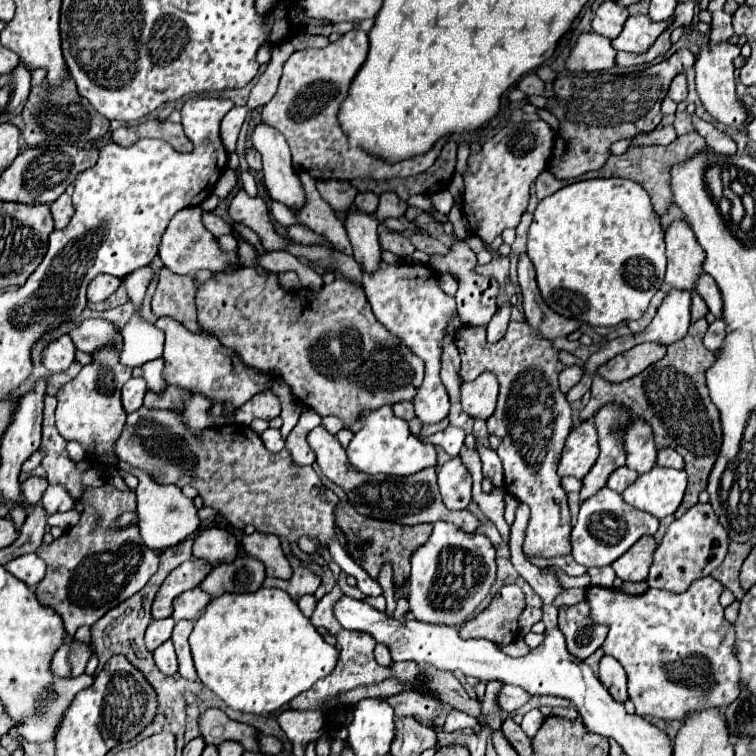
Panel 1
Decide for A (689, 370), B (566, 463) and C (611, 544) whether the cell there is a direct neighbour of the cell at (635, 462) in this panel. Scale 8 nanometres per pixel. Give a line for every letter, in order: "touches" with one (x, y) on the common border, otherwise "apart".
A: touches (651, 429)
B: apart
C: apart

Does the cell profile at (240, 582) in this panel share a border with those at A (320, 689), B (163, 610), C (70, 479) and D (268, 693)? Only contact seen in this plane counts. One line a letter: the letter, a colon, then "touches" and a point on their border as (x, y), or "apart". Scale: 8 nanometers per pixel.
A: apart
B: touches (206, 575)
C: apart
D: touches (237, 593)

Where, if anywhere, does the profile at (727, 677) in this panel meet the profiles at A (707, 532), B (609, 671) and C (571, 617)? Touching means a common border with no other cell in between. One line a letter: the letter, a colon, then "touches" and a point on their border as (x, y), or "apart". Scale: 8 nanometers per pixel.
A: touches (682, 591)
B: touches (623, 669)
C: touches (597, 622)

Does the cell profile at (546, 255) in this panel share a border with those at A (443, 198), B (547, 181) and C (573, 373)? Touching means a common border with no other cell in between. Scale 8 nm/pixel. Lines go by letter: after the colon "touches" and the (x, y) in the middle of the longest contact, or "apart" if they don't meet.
A: apart
B: touches (552, 193)
C: apart

